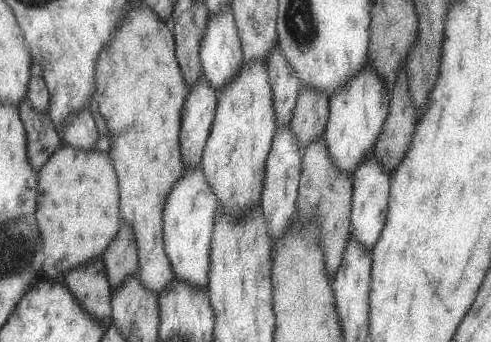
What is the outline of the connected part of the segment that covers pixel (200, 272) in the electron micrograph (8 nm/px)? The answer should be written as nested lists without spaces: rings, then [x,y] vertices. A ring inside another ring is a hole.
[[[200,166],[195,169],[184,168],[181,177],[168,193],[162,213],[162,244],[175,278],[181,278],[193,286],[207,288],[210,243],[217,210],[218,203],[205,181]]]

